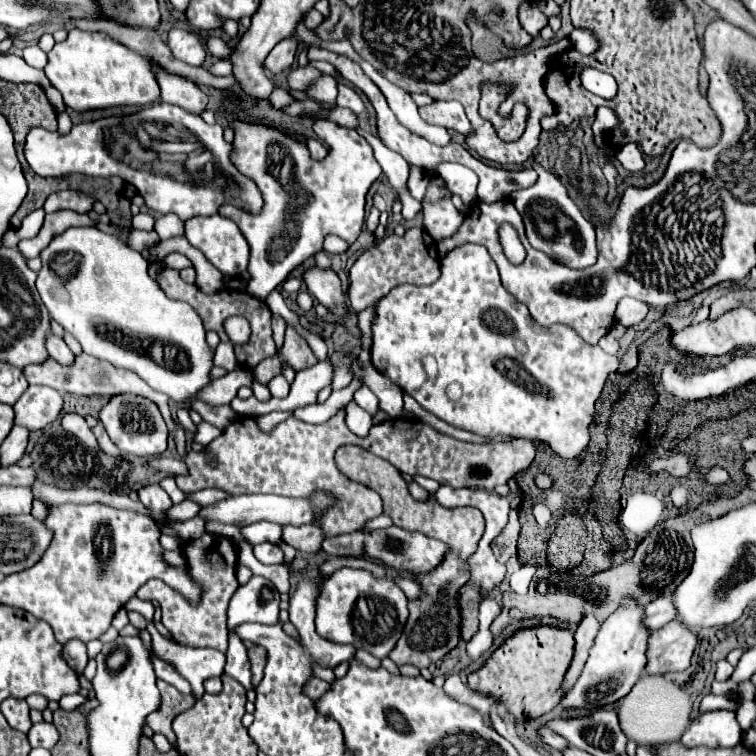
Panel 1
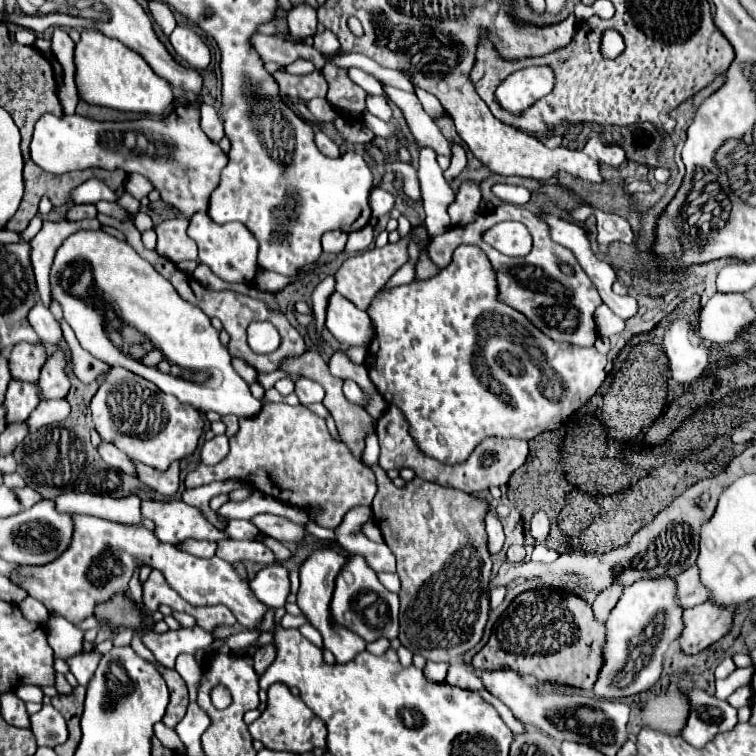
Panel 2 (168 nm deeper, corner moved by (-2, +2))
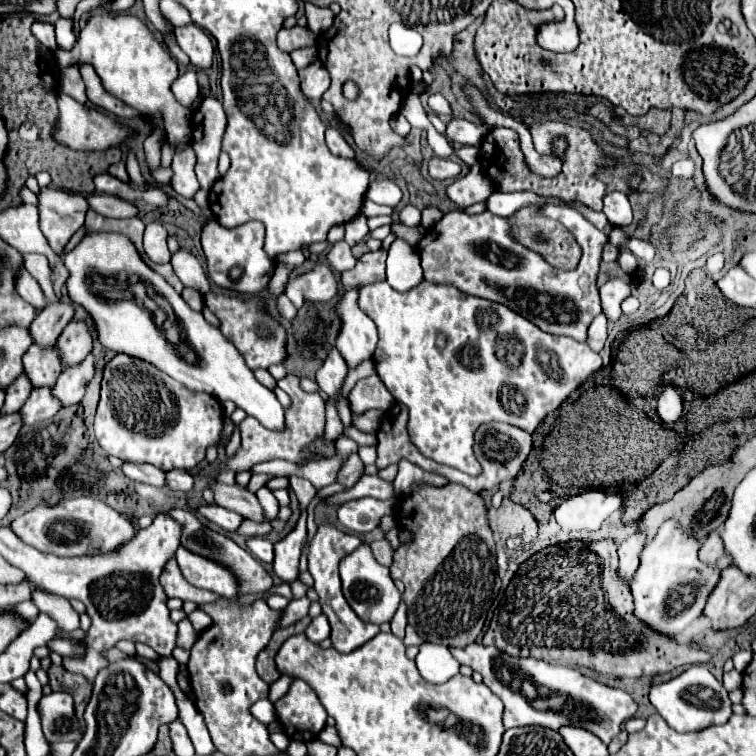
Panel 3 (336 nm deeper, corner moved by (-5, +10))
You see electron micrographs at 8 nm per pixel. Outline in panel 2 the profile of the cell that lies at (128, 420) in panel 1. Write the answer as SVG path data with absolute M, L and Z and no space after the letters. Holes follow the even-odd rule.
M111 368L101 388L91 400L95 430L103 442L117 446L133 460L165 472L171 462L191 456L203 434L205 416L191 404L181 404L171 394L161 392L153 382L125 370Z

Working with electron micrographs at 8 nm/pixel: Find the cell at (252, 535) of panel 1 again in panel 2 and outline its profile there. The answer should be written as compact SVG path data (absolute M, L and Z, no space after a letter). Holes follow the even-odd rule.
M227 520L225 532L233 540L253 540L259 536L259 530L249 520Z

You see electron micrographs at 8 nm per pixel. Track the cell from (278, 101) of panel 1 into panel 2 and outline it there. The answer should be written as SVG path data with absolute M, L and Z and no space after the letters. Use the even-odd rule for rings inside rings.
M313 98L307 102L307 108L313 112L313 116L321 122L333 122L337 118L337 110L325 100L325 98Z

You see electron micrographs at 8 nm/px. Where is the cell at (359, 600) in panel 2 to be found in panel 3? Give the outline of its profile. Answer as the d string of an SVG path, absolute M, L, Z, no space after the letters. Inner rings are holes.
M368 542L360 544L352 554L348 554L348 558L340 560L340 580L342 580L344 598L360 620L372 624L384 624L392 620L400 604L400 592L390 578L390 570L378 564L376 558L372 558L372 550Z

